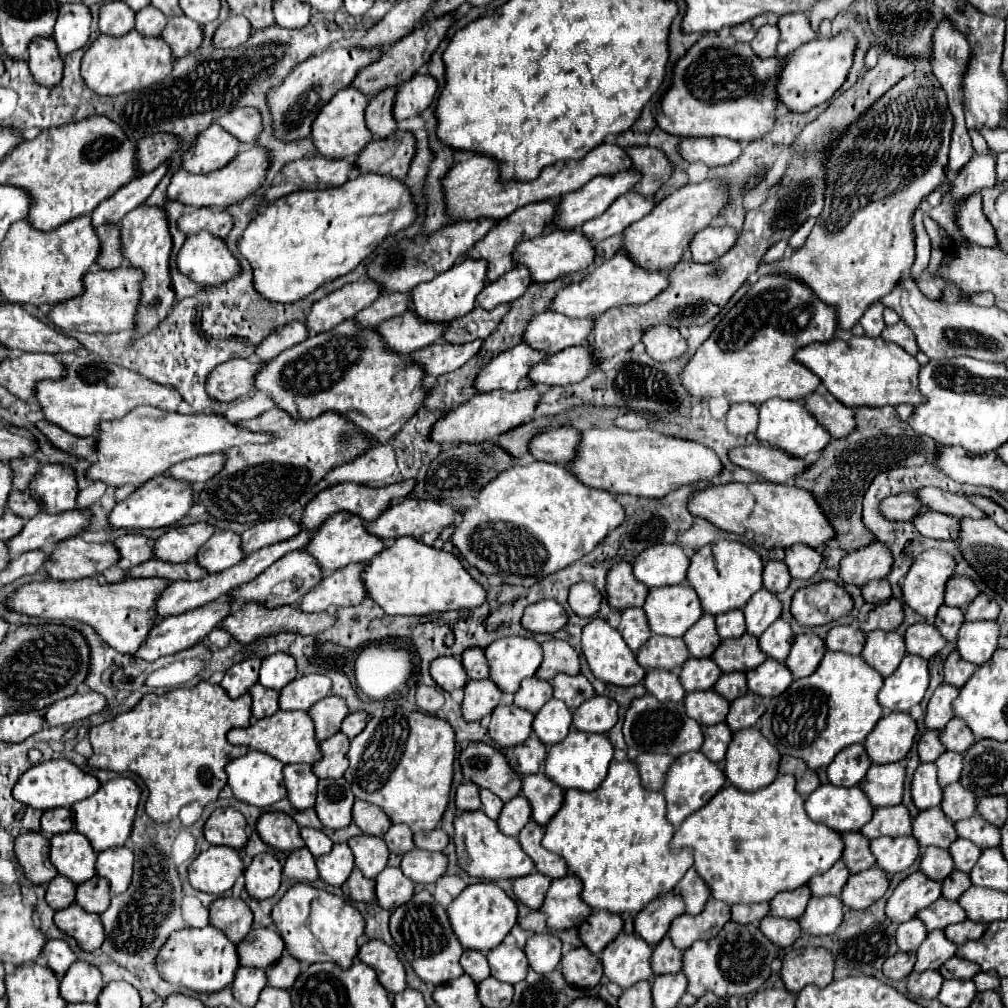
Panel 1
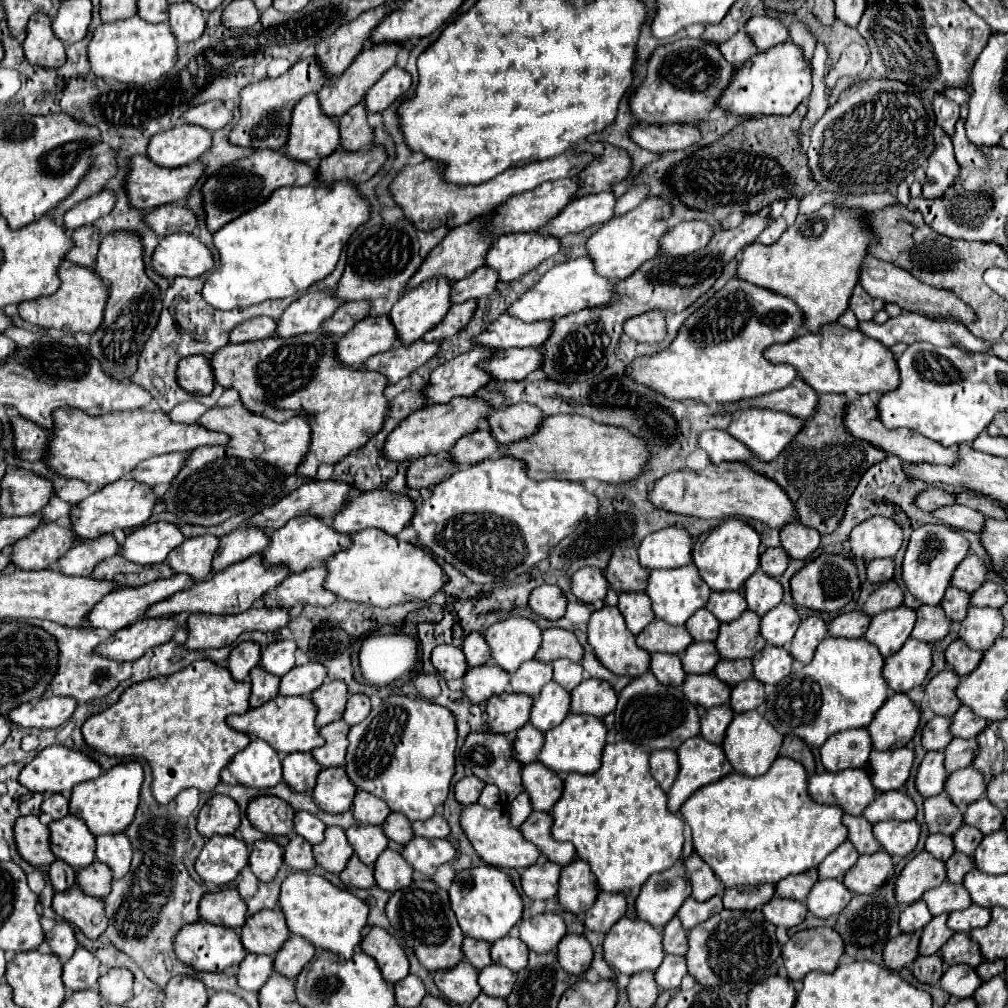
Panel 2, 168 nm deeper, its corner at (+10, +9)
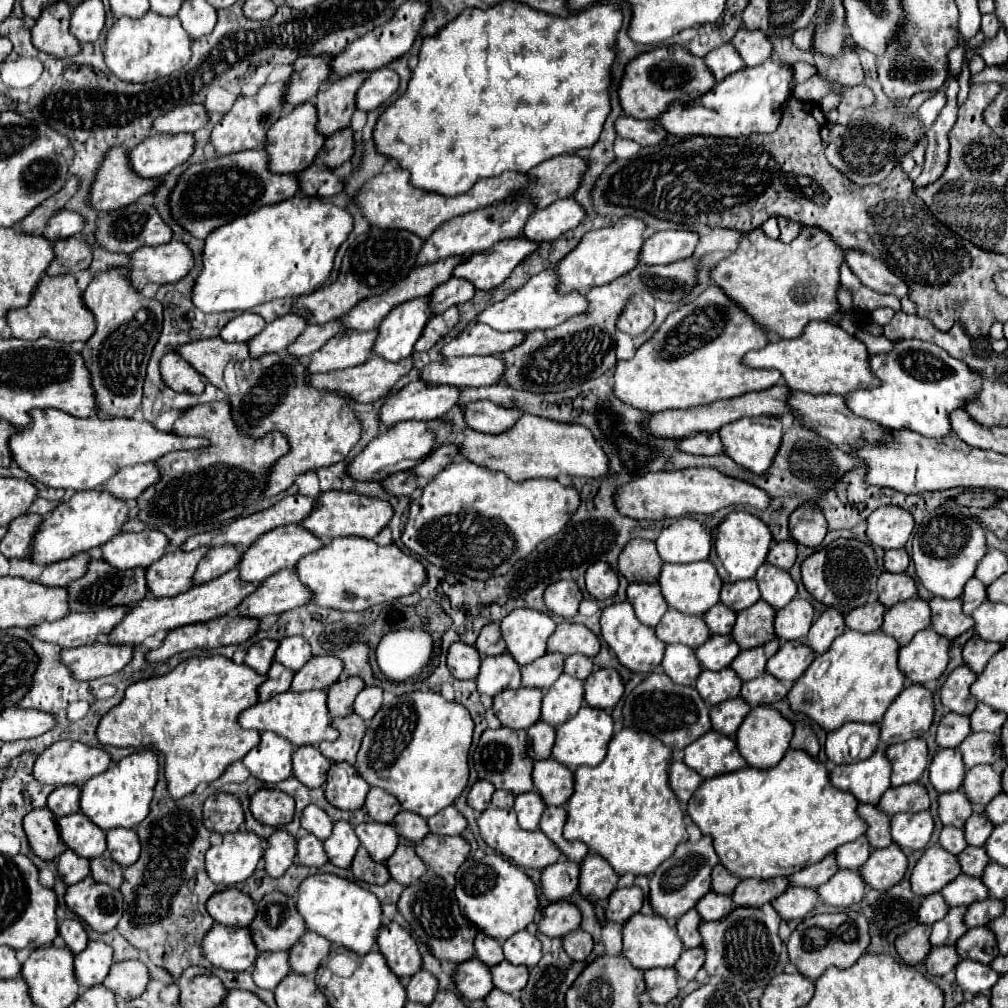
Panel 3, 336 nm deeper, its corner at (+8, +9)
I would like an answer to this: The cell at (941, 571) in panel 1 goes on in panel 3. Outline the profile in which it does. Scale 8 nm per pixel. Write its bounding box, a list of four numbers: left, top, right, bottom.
[912,505,986,599]

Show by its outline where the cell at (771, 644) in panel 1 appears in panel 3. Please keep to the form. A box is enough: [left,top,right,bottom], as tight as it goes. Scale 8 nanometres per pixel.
[776,599,814,641]

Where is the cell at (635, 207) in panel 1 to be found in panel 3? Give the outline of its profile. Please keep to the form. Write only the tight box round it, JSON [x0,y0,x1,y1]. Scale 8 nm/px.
[522,199,584,241]

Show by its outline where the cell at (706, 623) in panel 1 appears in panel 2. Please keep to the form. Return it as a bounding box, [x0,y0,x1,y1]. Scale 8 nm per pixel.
[686,609,720,641]

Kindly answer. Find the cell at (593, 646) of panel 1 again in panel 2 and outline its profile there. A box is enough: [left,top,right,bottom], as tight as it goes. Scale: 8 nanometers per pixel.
[588,607,650,677]

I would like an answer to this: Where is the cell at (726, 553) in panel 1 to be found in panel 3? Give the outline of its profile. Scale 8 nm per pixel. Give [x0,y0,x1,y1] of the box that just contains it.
[708,511,772,583]

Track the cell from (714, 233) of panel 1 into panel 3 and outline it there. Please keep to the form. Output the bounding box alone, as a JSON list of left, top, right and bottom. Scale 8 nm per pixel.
[640,231,698,265]

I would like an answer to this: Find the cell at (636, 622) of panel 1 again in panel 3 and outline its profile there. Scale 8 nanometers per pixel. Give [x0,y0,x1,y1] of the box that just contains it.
[628,583,668,627]

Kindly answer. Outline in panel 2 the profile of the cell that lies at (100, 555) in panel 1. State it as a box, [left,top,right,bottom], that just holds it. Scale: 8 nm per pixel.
[12,523,76,569]

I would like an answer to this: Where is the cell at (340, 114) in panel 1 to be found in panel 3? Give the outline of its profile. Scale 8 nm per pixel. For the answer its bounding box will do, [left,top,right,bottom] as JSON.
[266,103,324,175]

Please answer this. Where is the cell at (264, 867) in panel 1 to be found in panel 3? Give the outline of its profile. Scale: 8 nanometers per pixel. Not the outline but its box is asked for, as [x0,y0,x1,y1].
[266,829,296,877]

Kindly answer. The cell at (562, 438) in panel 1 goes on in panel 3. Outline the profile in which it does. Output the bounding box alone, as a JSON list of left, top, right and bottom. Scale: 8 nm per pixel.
[460,401,522,433]

